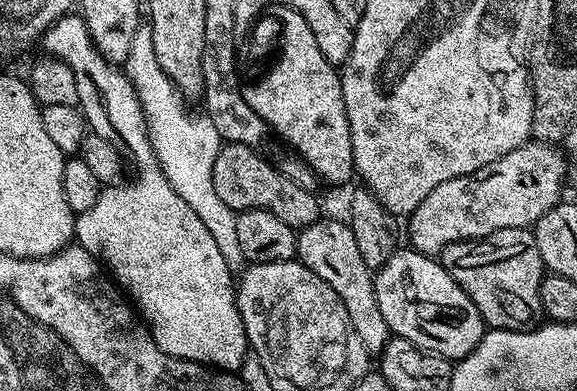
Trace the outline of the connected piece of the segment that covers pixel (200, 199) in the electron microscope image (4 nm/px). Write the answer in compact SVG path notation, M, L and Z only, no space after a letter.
M141 26L138 34L134 34L134 42L130 42L130 54L124 59L122 71L140 99L140 105L146 118L146 126L150 134L150 146L154 146L154 154L160 163L162 174L166 174L166 182L198 214L198 219L206 225L206 230L214 238L222 258L226 258L226 266L234 273L245 267L242 246L238 243L238 226L233 208L222 202L222 197L214 191L214 158L218 158L221 146L218 130L214 130L214 122L210 122L207 114L195 116L186 105L186 97L176 88L176 84L166 78L162 66L158 66L158 58L154 58L154 42L151 27Z

